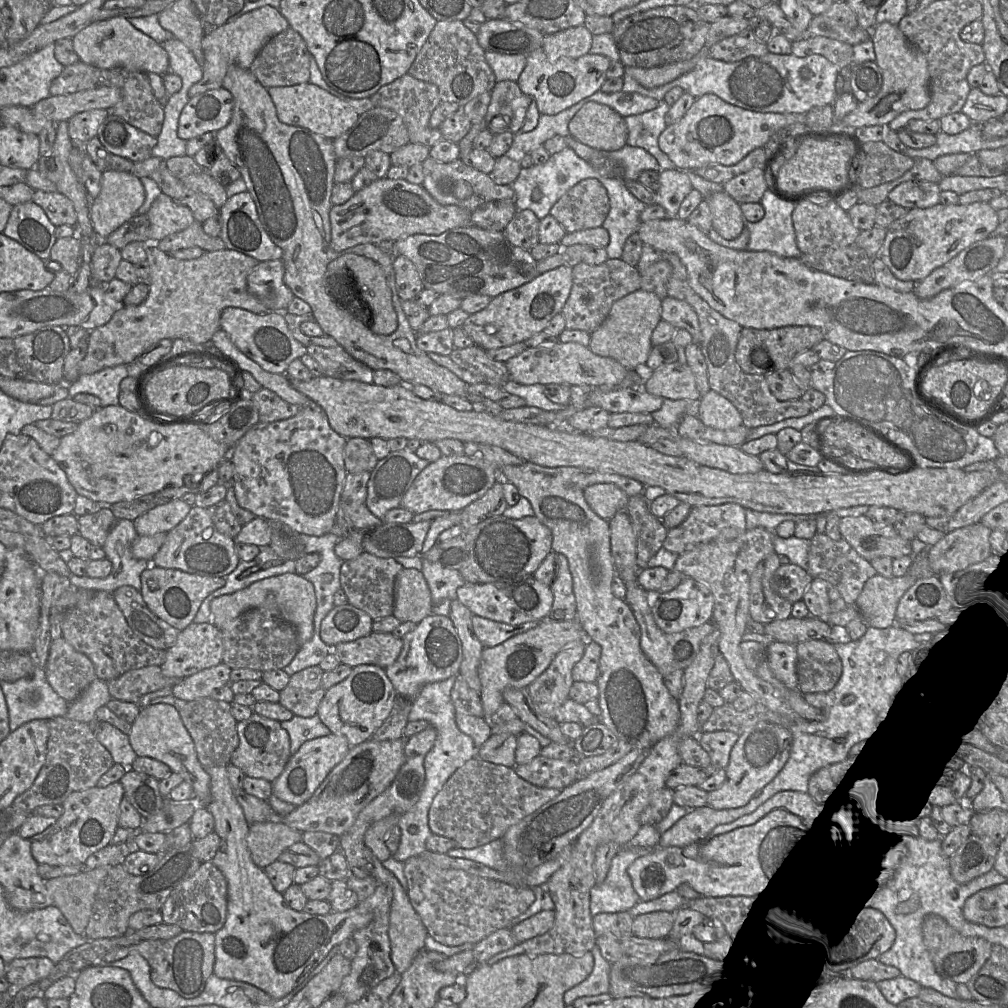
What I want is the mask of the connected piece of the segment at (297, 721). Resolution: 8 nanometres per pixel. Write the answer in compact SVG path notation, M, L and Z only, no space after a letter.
M317 714L310 718L294 715L289 721L280 724L289 734L291 755L295 754L306 741L331 734L331 730Z

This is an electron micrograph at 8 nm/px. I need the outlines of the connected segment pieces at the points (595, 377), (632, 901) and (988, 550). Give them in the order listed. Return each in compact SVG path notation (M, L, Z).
M549 342L536 347L527 347L519 355L510 358L506 363L510 380L519 384L568 384L590 385L597 388L601 385L618 386L629 374L629 370L610 357L593 353L589 347L576 342Z
M621 848L612 859L605 880L597 883L590 893L590 910L593 916L599 913L629 911L641 901L633 888L628 867L639 857L653 849Z
M981 522L946 533L928 549L935 575L954 573L978 564L994 554L992 531Z

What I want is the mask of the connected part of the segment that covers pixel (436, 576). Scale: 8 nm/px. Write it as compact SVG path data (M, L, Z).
M423 559L422 562L422 572L431 591L433 604L457 599L457 589L466 583L461 572L445 568L440 563L428 559Z

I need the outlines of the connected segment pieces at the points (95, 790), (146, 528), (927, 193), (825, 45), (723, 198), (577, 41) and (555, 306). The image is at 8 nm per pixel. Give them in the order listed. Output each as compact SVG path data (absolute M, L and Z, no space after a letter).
M120 782L106 787L92 787L72 792L61 804L63 812L56 823L44 832L46 835L31 843L31 854L39 864L83 864L93 853L110 844L116 829L124 788Z
M182 499L158 505L133 521L135 530L139 536L168 533L187 516L191 509L192 506Z
M910 180L896 186L888 200L908 210L925 209L940 203L940 187L930 181Z
M822 36L792 42L791 54L798 57L819 54L839 68L853 65L852 45Z
M717 191L704 200L712 214L712 228L727 240L737 238L746 224L740 204L725 191Z
M584 25L568 28L546 35L542 50L550 61L557 61L560 58L579 58L590 52L592 36Z
M567 265L539 274L532 281L494 297L485 309L471 314L462 328L475 345L486 351L525 342L544 331L551 319L562 312L572 284L572 267Z

